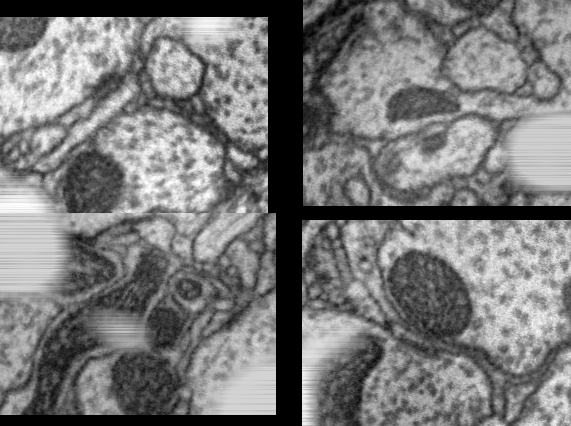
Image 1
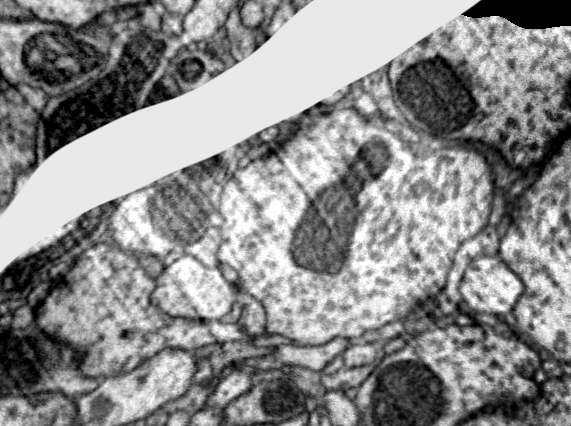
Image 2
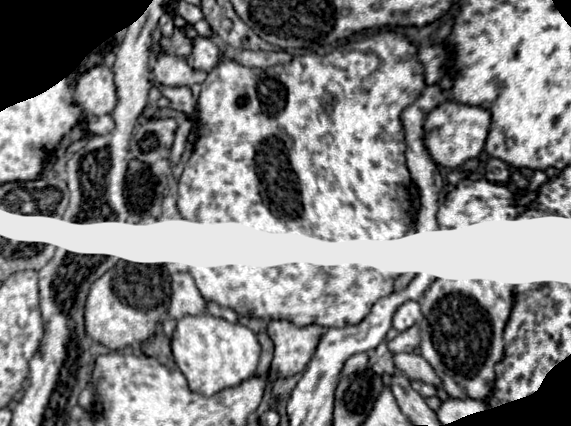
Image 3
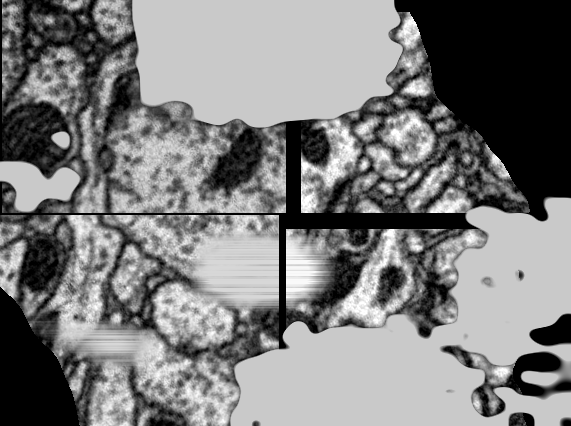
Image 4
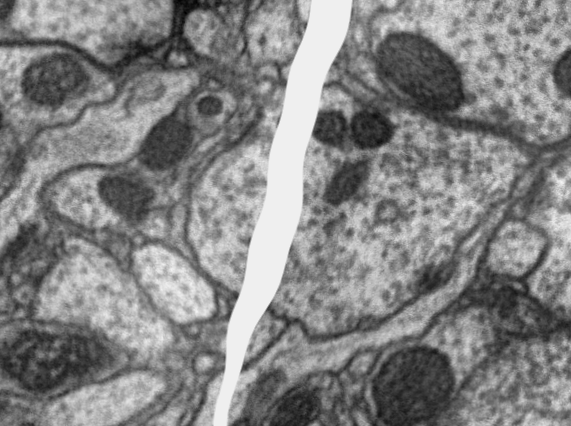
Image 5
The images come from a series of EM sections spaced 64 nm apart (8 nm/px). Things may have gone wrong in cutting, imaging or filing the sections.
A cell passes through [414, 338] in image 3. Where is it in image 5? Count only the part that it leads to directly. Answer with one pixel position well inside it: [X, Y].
[353, 392]

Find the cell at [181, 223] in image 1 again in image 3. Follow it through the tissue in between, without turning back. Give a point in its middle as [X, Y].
[94, 92]

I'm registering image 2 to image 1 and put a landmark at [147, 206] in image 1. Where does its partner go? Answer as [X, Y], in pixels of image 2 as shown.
[465, 421]

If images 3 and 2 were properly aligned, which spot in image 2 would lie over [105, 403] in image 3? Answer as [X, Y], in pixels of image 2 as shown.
[76, 279]

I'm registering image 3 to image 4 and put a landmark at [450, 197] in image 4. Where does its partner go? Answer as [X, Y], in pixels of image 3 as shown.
[108, 78]

